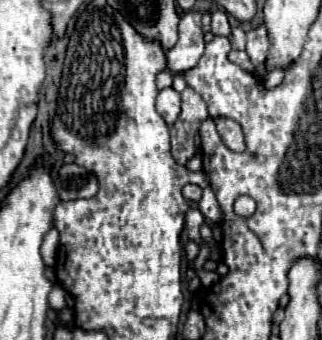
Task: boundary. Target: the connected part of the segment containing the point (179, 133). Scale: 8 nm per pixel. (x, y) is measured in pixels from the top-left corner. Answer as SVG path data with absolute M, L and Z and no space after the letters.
M190 87L182 91L182 113L178 121L170 127L172 139L172 155L174 159L184 165L194 155L194 143L200 125L208 119L208 107L204 99Z

